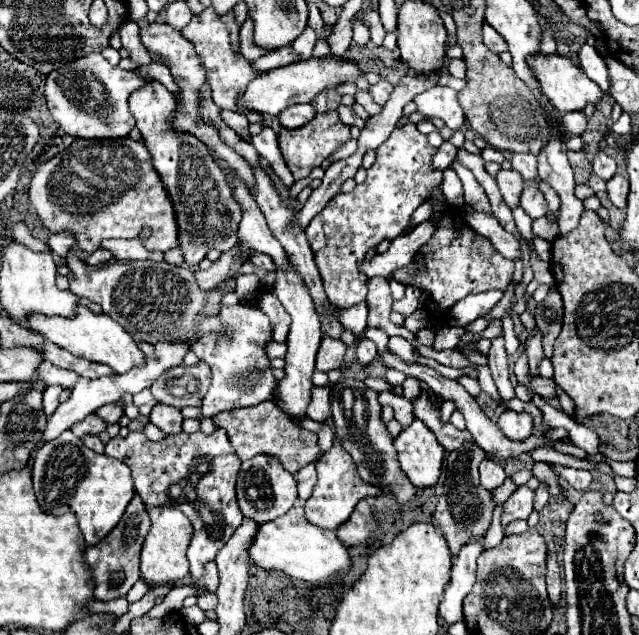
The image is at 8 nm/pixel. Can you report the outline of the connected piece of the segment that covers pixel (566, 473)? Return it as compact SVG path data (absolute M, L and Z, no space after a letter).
M554 464L550 466L558 476L562 476L572 488L584 492L590 488L590 482L592 482L592 474L586 472L586 470L574 470L574 468L566 468L566 466L560 466L560 464Z

